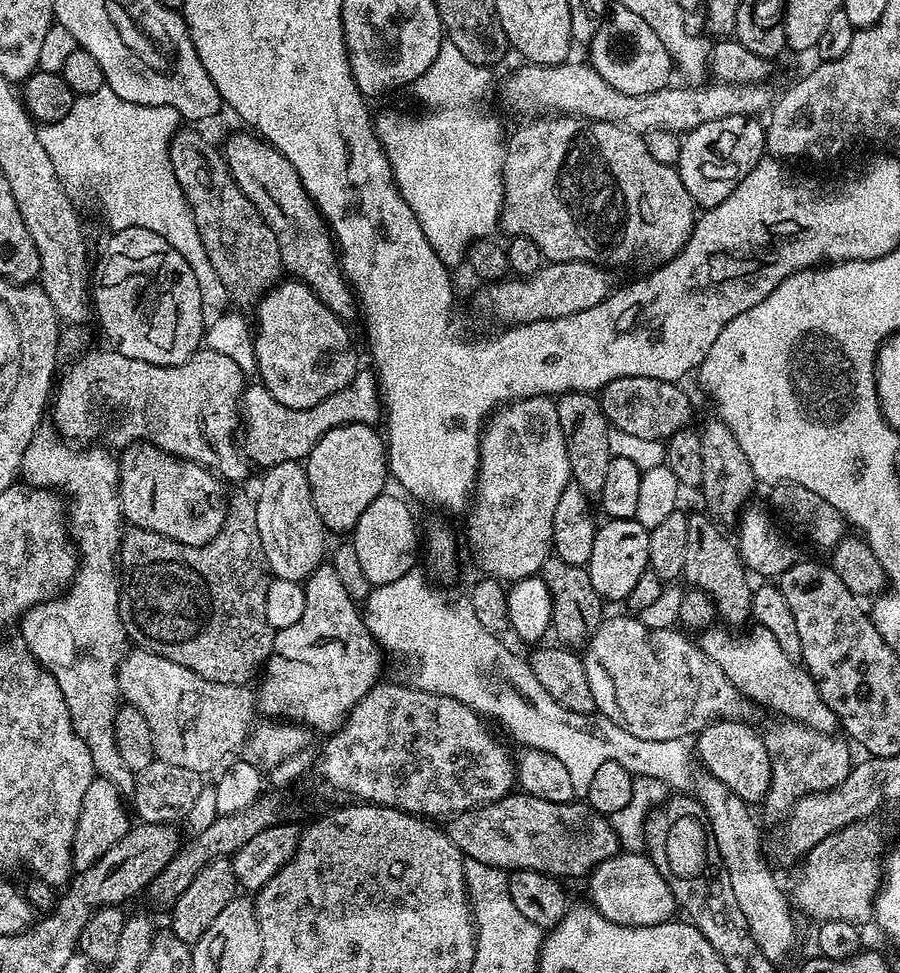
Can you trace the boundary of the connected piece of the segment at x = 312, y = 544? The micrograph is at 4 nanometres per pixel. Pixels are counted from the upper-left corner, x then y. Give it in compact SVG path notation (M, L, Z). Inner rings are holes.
M291 460L275 464L263 476L254 499L259 538L269 573L277 580L303 583L325 561L328 538L327 529L314 506L308 471L299 461Z

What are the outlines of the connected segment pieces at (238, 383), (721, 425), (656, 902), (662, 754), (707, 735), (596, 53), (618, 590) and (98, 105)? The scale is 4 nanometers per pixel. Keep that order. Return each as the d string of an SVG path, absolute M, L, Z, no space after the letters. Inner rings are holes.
M204 346L186 362L158 366L150 362L138 362L138 358L126 358L126 354L115 350L107 351L85 351L73 359L77 360L65 372L63 369L50 404L50 416L56 419L54 427L63 439L73 446L92 446L99 442L119 450L127 449L137 442L153 444L155 448L177 456L179 460L193 460L225 481L247 478L249 461L242 455L237 441L236 444L232 441L232 435L235 432L237 435L242 420L246 377L232 359ZM212 448L220 456L212 456Z
M713 418L706 421L704 428L699 429L699 434L702 442L702 482L699 491L704 492L704 504L709 508L705 509L717 521L735 521L741 509L749 503L748 495L758 487L754 470L742 451L742 446L738 446L738 438L734 438L724 420Z
M621 850L616 855L611 856L602 862L587 877L588 896L592 907L597 908L606 918L610 918L610 922L618 922L622 926L658 926L665 924L667 920L673 919L677 915L678 905L674 894L670 890L670 886L662 878L662 874L658 874L658 870L654 866L654 862L643 851L625 851Z
M413 570L402 574L402 578L397 578L395 582L375 585L372 593L368 595L368 599L363 601L362 615L364 624L368 627L368 633L371 634L372 639L380 645L385 653L393 652L394 655L401 656L402 659L409 660L409 662L412 663L412 668L416 671L415 683L419 685L419 687L423 688L425 692L433 692L434 694L442 694L446 698L454 698L458 702L470 706L475 712L479 712L485 717L493 718L492 716L494 716L500 720L501 724L519 741L518 744L523 747L542 750L546 754L554 754L554 758L558 758L558 762L562 762L562 766L566 766L569 789L571 789L575 795L576 792L580 795L577 797L587 797L590 786L594 782L594 774L598 774L598 766L602 766L602 762L618 762L622 766L626 766L626 770L630 770L633 777L646 775L647 777L661 779L662 782L668 784L669 789L672 790L688 790L688 787L693 787L692 760L694 764L694 756L690 751L689 745L685 743L683 739L674 741L646 741L645 739L634 738L633 735L626 733L625 730L622 730L621 726L615 725L614 722L608 720L604 715L566 710L566 706L554 702L554 698L550 698L550 694L546 694L546 686L542 686L542 682L538 682L538 678L534 678L531 663L529 663L525 657L523 660L522 657L515 656L515 654L500 641L503 639L501 639L497 633L487 632L482 626L482 622L478 622L478 618L474 618L474 610L468 605L467 599L460 598L460 600L452 601L446 593L439 592L439 590L420 573L420 570Z
M743 719L713 720L695 737L694 752L704 763L707 775L718 778L738 798L742 798L749 806L756 806L763 801L770 790L770 754L764 745L764 737L759 731L748 725Z
M619 6L609 7L604 20L598 26L598 34L594 34L590 51L592 68L598 70L598 74L602 74L602 78L606 78L610 86L614 86L614 90L622 90L622 94L650 94L654 90L662 90L669 87L671 80L668 79L674 76L672 55L668 53L666 46L662 46L662 38L658 38L658 34L650 30L650 25L642 22L638 14L634 14L634 10Z
M605 519L597 527L594 550L590 550L590 558L586 567L590 574L590 583L594 585L594 591L601 601L603 599L620 600L620 602L627 601L630 590L634 590L634 585L638 583L638 578L642 578L642 574L649 571L650 538L648 534L649 529L641 526L636 520Z
M107 86L94 90L89 96L77 96L72 104L70 114L53 124L41 124L38 131L40 141L50 154L50 162L54 166L54 174L62 182L66 194L73 202L79 196L89 196L100 203L100 212L109 224L112 232L121 232L127 228L145 228L170 242L186 262L190 262L190 270L194 270L194 278L198 278L198 290L202 293L202 322L205 329L214 326L218 318L229 307L230 301L226 286L222 286L222 278L214 270L214 265L206 255L206 246L202 246L202 234L198 234L198 222L194 222L192 207L188 205L182 186L178 186L178 178L172 169L168 147L172 137L181 127L182 118L178 110L170 106L142 106L134 102L126 102L114 94Z

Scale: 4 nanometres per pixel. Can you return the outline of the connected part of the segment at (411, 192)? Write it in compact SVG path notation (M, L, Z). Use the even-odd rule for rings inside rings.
M445 39L438 50L438 58L430 62L430 70L410 85L410 92L422 103L432 104L433 112L417 120L403 120L396 116L394 109L384 108L374 116L376 137L384 144L384 153L392 167L392 180L398 186L400 196L406 200L406 206L414 210L422 226L422 234L426 234L430 246L434 246L442 262L449 266L465 259L469 242L487 237L487 232L497 231L500 212L504 208L506 131L498 117L487 116L482 109L475 108L475 104L482 103L488 96L488 87L492 84L492 76L488 72L491 71L485 65L470 62L454 42Z

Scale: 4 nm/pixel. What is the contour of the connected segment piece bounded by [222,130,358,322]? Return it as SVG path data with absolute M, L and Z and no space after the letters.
M243 131L234 133L225 144L222 144L224 160L228 163L228 169L232 172L234 182L238 182L242 194L246 194L246 198L250 198L250 202L254 202L254 206L258 210L258 214L262 214L266 226L270 226L270 230L274 230L274 238L278 238L281 265L287 271L289 268L292 271L289 273L295 279L301 280L303 284L309 284L314 290L314 294L318 294L321 302L330 310L334 310L336 316L345 322L351 321L351 316L355 317L358 312L352 285L344 279L344 273L340 271L340 256L336 242L332 239L332 233L328 231L328 226L324 223L324 218L320 215L319 210L316 209L316 204L310 198L310 194L306 194L306 190L302 186L302 178L298 178L298 170L294 170L294 166L290 166L287 158L271 144L251 131Z

